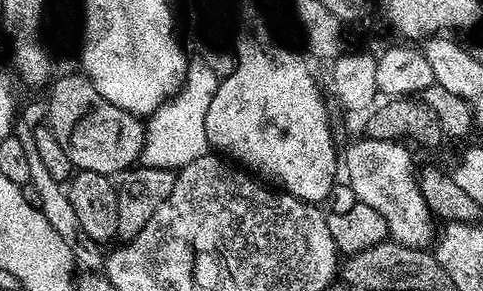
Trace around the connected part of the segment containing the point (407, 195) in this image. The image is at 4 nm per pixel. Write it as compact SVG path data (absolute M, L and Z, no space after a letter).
M361 136L348 150L342 153L342 169L348 172L348 185L357 202L374 207L386 219L390 227L404 225L408 217L429 216L428 205L420 190L418 165L412 162L412 153L407 144L370 139Z

